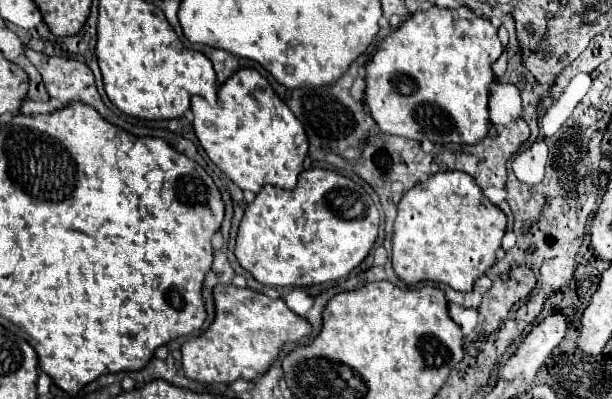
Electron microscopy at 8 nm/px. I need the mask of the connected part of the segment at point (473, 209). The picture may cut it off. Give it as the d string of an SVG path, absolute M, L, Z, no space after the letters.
M457 170L433 174L405 192L397 204L391 240L393 270L407 284L437 282L469 292L475 278L485 274L495 262L505 228L505 214L483 196L469 174Z

